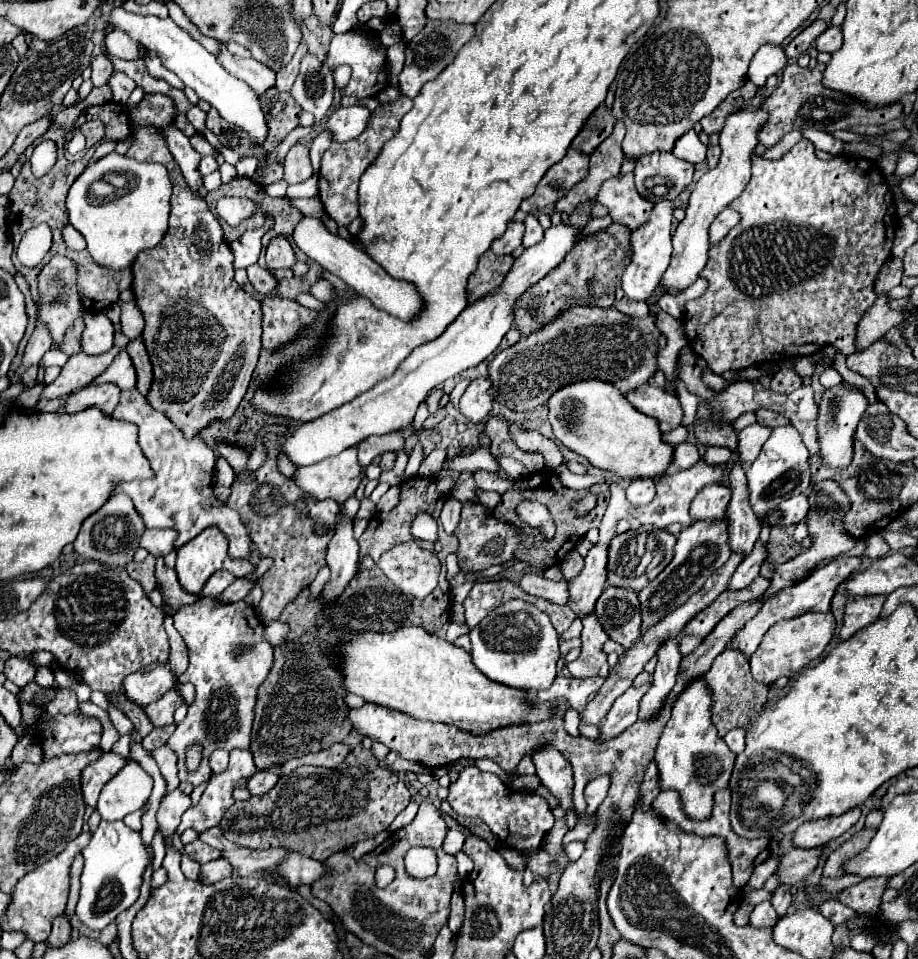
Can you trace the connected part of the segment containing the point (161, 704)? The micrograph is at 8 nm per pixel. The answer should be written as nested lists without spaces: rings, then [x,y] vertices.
[[[168,691],[164,697],[160,697],[156,703],[148,705],[144,709],[146,717],[150,717],[150,723],[154,727],[166,727],[172,723],[172,715],[176,707],[182,705],[182,697],[176,691]]]

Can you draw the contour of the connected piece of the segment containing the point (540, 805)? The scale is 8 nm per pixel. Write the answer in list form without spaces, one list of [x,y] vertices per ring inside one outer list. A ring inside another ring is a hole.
[[[464,769],[458,781],[450,787],[448,803],[452,809],[462,817],[480,817],[490,827],[490,831],[500,839],[506,841],[518,853],[526,853],[532,849],[542,847],[546,833],[555,823],[554,815],[548,807],[548,801],[540,795],[514,791],[506,787],[496,775],[482,773],[480,769]],[[504,825],[506,825],[506,839],[504,839]]]

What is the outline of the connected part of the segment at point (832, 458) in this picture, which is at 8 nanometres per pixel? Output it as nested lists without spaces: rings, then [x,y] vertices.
[[[836,385],[832,389],[826,389],[822,401],[820,401],[820,413],[818,413],[818,431],[820,431],[820,453],[822,461],[830,467],[846,469],[852,461],[852,445],[854,445],[854,433],[856,423],[864,415],[868,407],[868,401],[860,391],[844,389],[842,385]]]

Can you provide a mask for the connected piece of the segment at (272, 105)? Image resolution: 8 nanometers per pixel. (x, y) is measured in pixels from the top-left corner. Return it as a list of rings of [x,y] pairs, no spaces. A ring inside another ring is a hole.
[[[276,87],[268,89],[264,95],[260,95],[262,109],[268,121],[268,139],[264,143],[264,155],[259,159],[258,167],[264,166],[268,154],[272,153],[282,139],[300,125],[300,105],[292,99],[290,93],[280,93]]]

